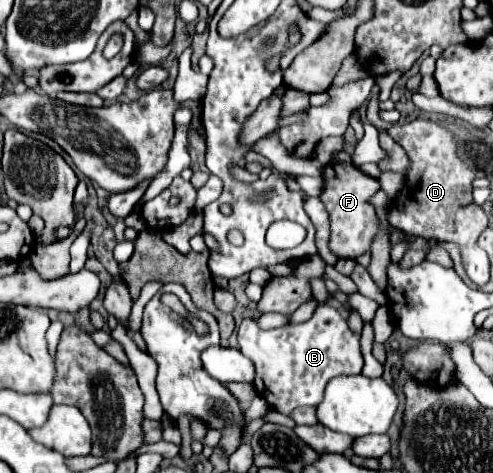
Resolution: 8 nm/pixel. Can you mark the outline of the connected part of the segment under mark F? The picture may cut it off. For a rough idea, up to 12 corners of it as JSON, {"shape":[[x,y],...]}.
{"shape":[[328,162],[320,200],[330,214],[330,250],[370,250],[378,218],[376,178],[352,162]]}

